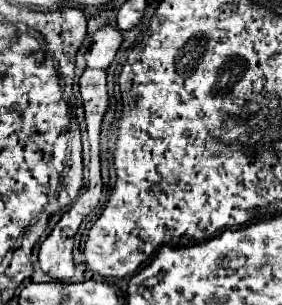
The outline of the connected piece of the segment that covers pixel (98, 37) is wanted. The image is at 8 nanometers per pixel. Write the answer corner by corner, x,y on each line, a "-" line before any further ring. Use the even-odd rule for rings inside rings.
110,25
100,27
92,35
92,43
86,51
86,65
94,69
106,69
116,57
120,45
122,45
122,33
118,29

